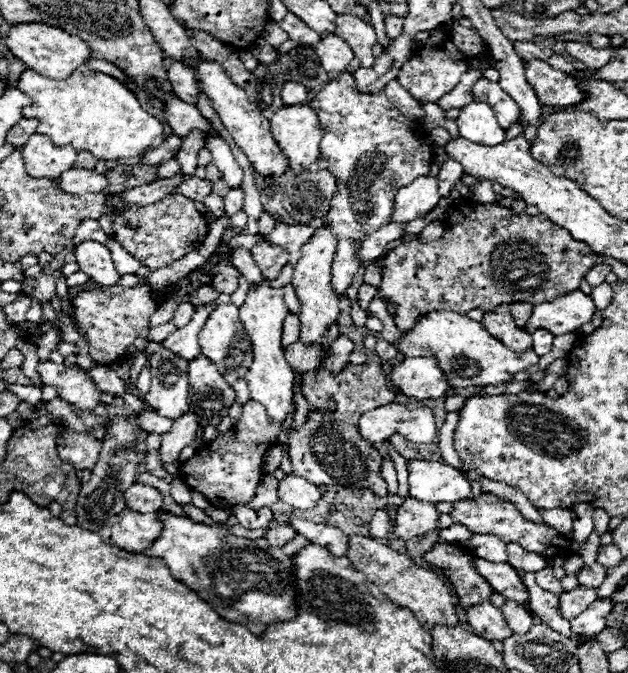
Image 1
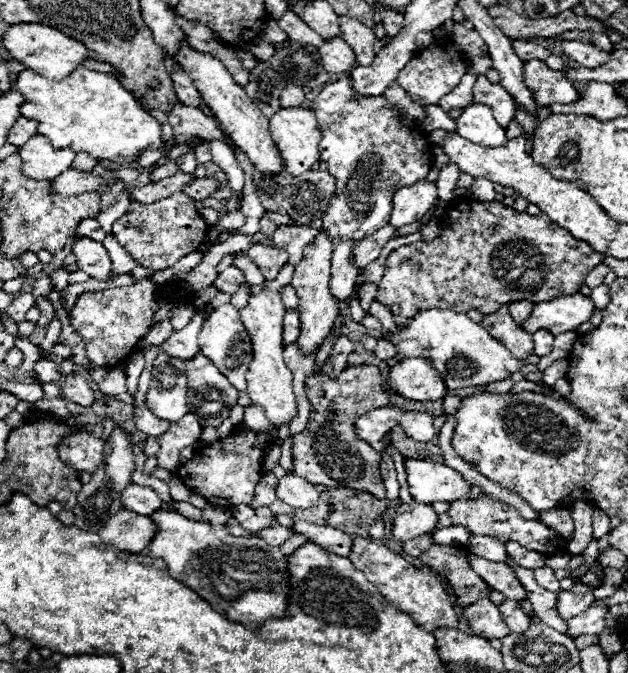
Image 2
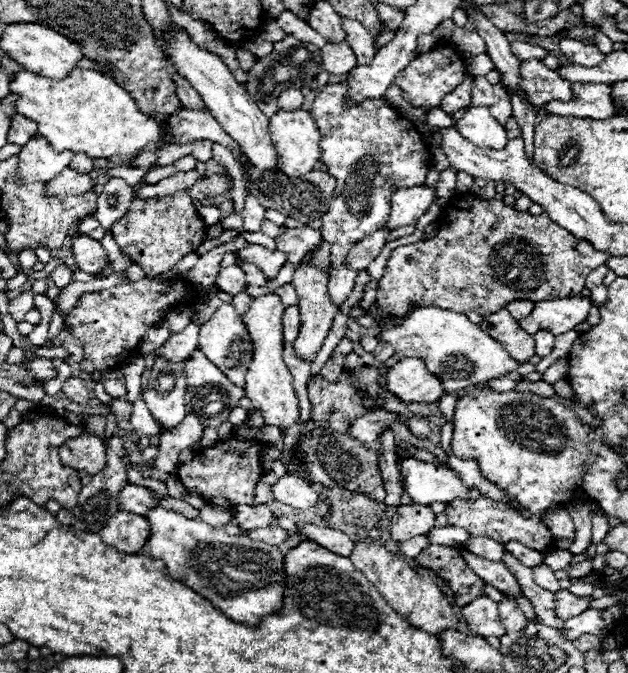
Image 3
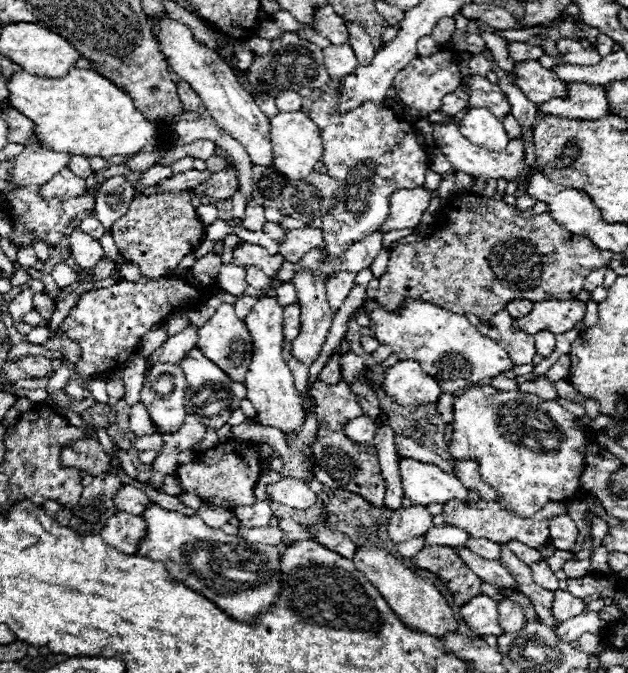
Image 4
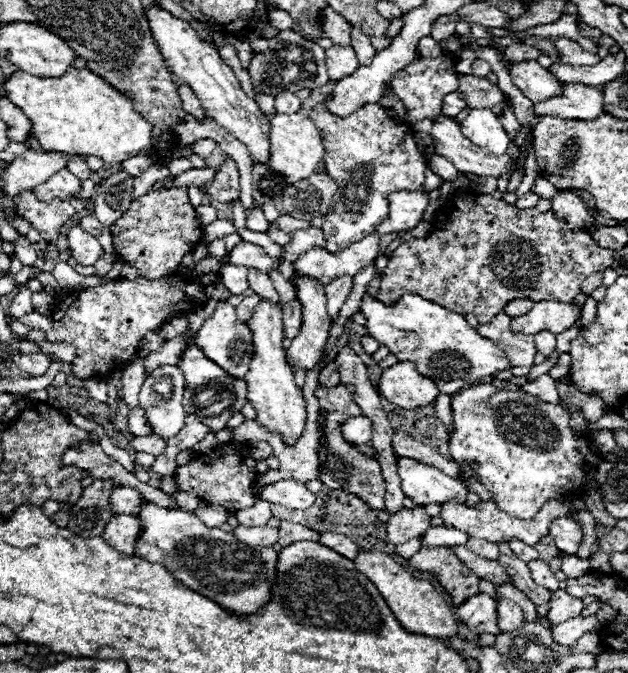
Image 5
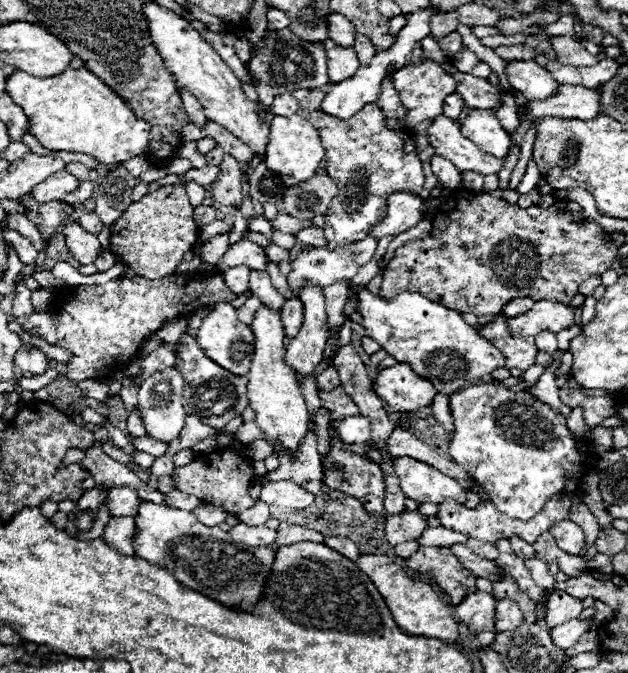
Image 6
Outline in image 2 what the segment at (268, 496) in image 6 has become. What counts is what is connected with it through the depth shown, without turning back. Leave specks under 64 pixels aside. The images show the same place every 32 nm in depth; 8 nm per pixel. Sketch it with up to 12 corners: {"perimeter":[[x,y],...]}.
{"perimeter":[[286,474],[276,498],[292,508],[308,510],[320,494],[304,478]]}

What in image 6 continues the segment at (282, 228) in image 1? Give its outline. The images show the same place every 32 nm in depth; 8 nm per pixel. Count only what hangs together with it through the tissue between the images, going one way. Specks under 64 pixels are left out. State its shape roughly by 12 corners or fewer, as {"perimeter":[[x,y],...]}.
{"perimeter":[[318,226],[300,230],[296,246],[290,250],[294,260],[304,246],[326,246],[324,230]]}

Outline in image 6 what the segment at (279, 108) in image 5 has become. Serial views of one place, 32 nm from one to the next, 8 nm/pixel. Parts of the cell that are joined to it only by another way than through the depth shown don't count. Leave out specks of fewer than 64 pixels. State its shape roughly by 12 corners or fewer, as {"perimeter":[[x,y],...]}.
{"perimeter":[[278,94],[270,106],[272,116],[298,112],[292,94]]}

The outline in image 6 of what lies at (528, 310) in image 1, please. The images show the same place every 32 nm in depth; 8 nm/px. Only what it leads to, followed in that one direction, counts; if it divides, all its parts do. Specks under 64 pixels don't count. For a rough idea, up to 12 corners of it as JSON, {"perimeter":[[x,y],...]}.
{"perimeter":[[514,298],[502,308],[506,316],[526,314],[532,298]]}

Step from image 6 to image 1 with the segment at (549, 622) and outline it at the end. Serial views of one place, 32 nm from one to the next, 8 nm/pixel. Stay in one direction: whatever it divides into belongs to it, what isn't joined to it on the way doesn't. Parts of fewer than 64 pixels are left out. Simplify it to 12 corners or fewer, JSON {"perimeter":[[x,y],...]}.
{"perimeter":[[594,588],[566,591],[559,596],[566,620],[582,614],[596,600]]}

